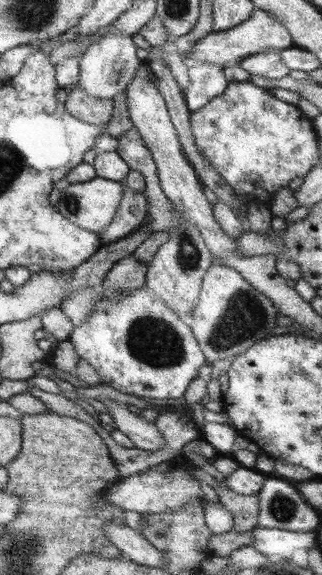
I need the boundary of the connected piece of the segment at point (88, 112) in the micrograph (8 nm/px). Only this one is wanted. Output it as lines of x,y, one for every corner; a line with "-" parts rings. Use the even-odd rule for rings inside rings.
78,85
67,95
64,106
70,115
94,126
104,126
104,123
107,124
112,119
112,113
114,113
112,99
90,96

